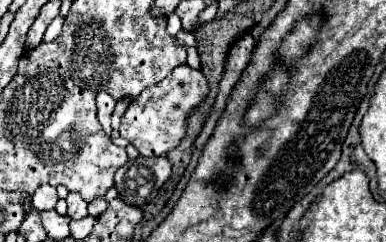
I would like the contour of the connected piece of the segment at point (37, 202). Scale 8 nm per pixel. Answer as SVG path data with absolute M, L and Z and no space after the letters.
M40 185L32 195L32 205L40 211L54 209L56 201L58 201L58 195L56 195L56 187L52 187L52 185Z

